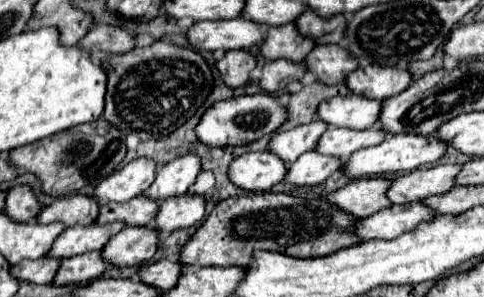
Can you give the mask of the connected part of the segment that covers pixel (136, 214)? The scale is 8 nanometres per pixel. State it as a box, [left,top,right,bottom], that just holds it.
[95,195,157,227]

